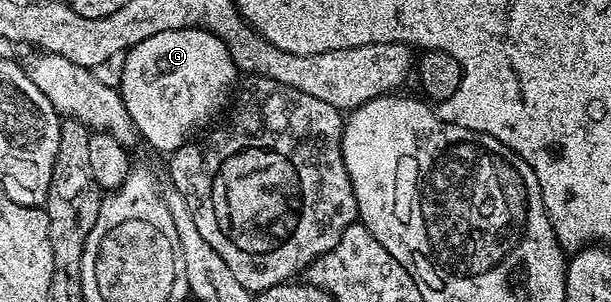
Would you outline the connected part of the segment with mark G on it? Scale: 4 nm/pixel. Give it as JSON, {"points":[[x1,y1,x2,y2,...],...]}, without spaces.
{"points":[[201,27,173,29,145,37,145,41,128,49,122,59,123,68,119,71,117,86,120,97,125,101,125,109,129,109,129,117,142,142,164,153,176,151,192,138,191,130,194,127,209,122,211,115,218,113,219,106,226,101,237,76,237,68,229,49,214,33]]}

